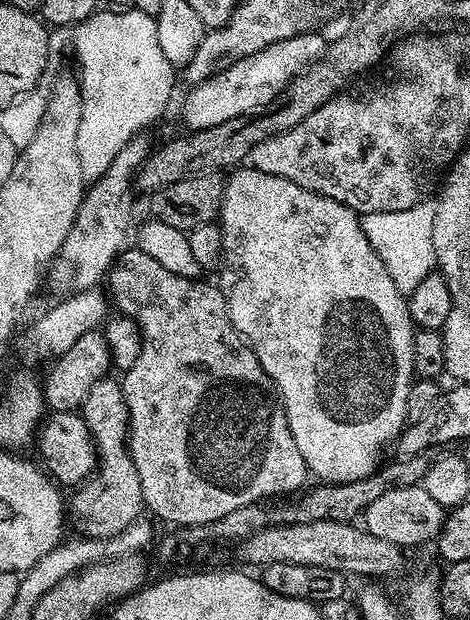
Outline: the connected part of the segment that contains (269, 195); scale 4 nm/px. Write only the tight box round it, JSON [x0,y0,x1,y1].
[220,168,415,484]

